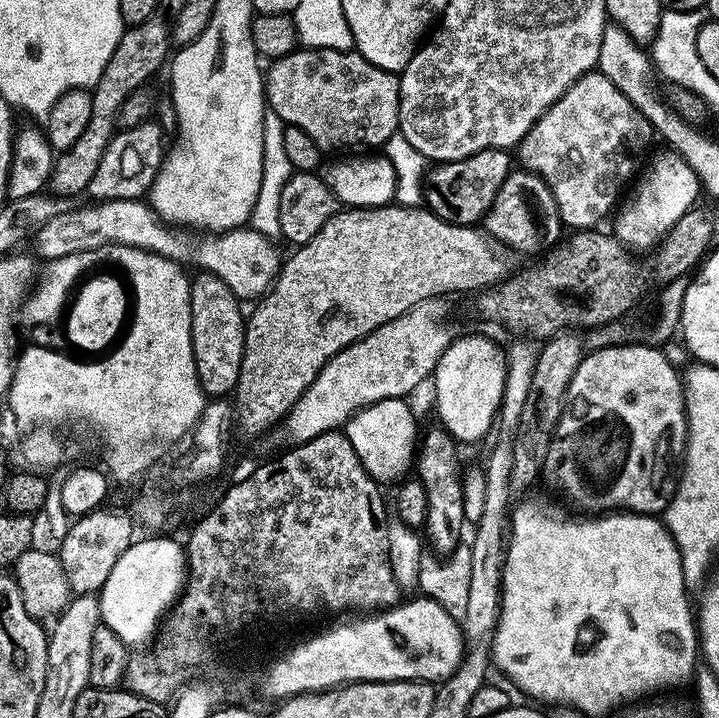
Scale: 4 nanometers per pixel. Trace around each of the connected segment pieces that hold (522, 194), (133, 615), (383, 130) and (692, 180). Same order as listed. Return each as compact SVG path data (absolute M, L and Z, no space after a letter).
M513 170L508 173L506 182L502 182L490 210L484 216L482 228L493 241L505 240L516 252L536 252L540 244L557 243L555 240L560 236L562 221L547 182L537 172Z
M168 536L137 539L118 558L114 570L110 570L110 578L106 578L98 593L103 627L114 630L126 645L151 645L172 605L180 599L185 583L186 552L181 541L179 544Z
M301 47L267 65L266 104L271 115L284 121L287 127L306 130L325 153L339 153L336 152L339 148L376 150L379 144L387 145L400 126L400 77L366 62L355 50Z
M662 148L652 160L648 166L646 164L643 167L635 181L636 186L634 184L629 191L630 196L621 201L615 213L617 216L612 229L613 235L629 249L651 249L658 244L661 236L664 236L684 213L695 207L699 201L698 196L702 194L696 169L675 149Z

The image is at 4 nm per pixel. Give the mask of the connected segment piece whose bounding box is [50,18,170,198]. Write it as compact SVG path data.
M153 18L125 27L122 38L110 54L110 62L102 70L102 78L98 78L95 88L91 89L92 109L90 110L90 126L86 126L82 138L70 146L70 150L59 153L50 177L50 188L58 197L76 198L76 195L87 193L94 174L98 174L98 166L102 162L102 154L110 146L113 136L118 131L120 109L131 92L143 89L144 84L160 67L165 67L170 51L170 24L166 19Z

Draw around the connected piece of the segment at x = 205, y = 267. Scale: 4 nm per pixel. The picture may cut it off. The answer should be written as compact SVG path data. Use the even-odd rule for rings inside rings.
M143 199L138 200L106 200L100 203L89 203L89 208L73 206L68 213L58 214L42 225L35 233L36 248L40 251L39 259L47 262L64 258L66 255L76 254L84 251L94 251L104 244L128 244L132 248L142 248L146 252L156 252L160 256L165 256L168 260L175 260L181 266L193 264L196 270L211 272L236 296L237 300L247 302L255 301L264 295L272 287L272 281L276 278L276 273L280 270L282 256L276 253L276 248L261 232L256 232L251 226L242 228L232 228L229 232L219 234L200 234L195 231L185 230L179 226L169 226L152 211L151 207Z

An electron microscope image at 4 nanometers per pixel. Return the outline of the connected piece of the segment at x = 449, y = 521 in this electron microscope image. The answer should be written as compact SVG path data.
M435 426L428 433L421 435L418 447L414 452L414 472L426 492L426 506L428 513L422 525L423 535L427 543L432 543L435 553L447 554L453 551L460 543L460 531L464 528L466 513L464 510L464 489L462 476L456 473L457 441L453 440L448 429Z

